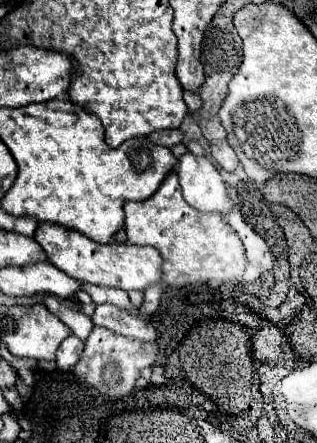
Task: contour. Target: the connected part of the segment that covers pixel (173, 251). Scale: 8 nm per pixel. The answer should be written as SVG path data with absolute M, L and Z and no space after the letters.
M171 173L161 187L157 189L157 193L145 201L127 201L125 203L125 231L127 231L127 239L135 245L153 245L155 249L159 249L161 257L163 257L163 275L159 285L147 287L145 289L145 307L141 309L141 315L149 315L149 305L157 305L159 297L161 297L161 289L167 287L183 287L183 285L193 285L193 283L207 283L211 279L217 281L233 281L237 277L243 275L245 271L245 249L241 239L235 235L235 231L223 221L221 215L217 213L201 213L195 211L193 207L189 207L179 191L179 181L177 175Z

